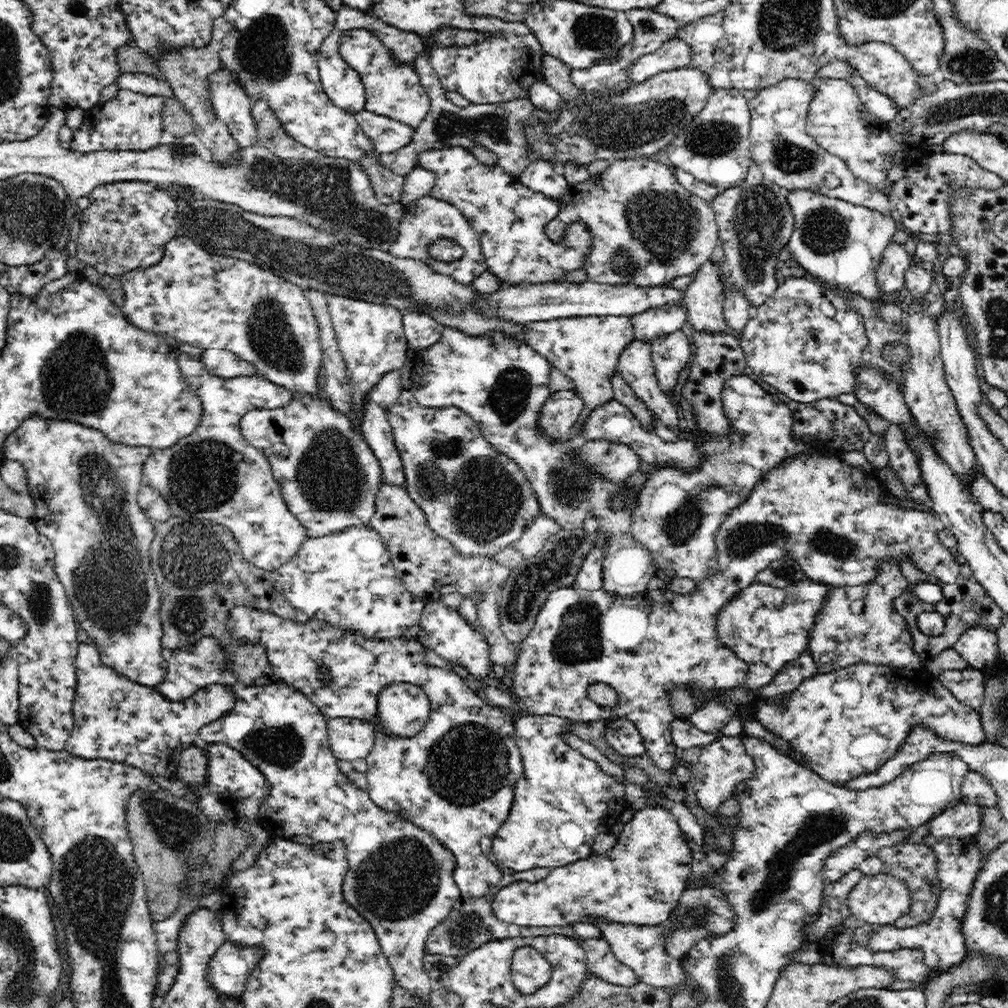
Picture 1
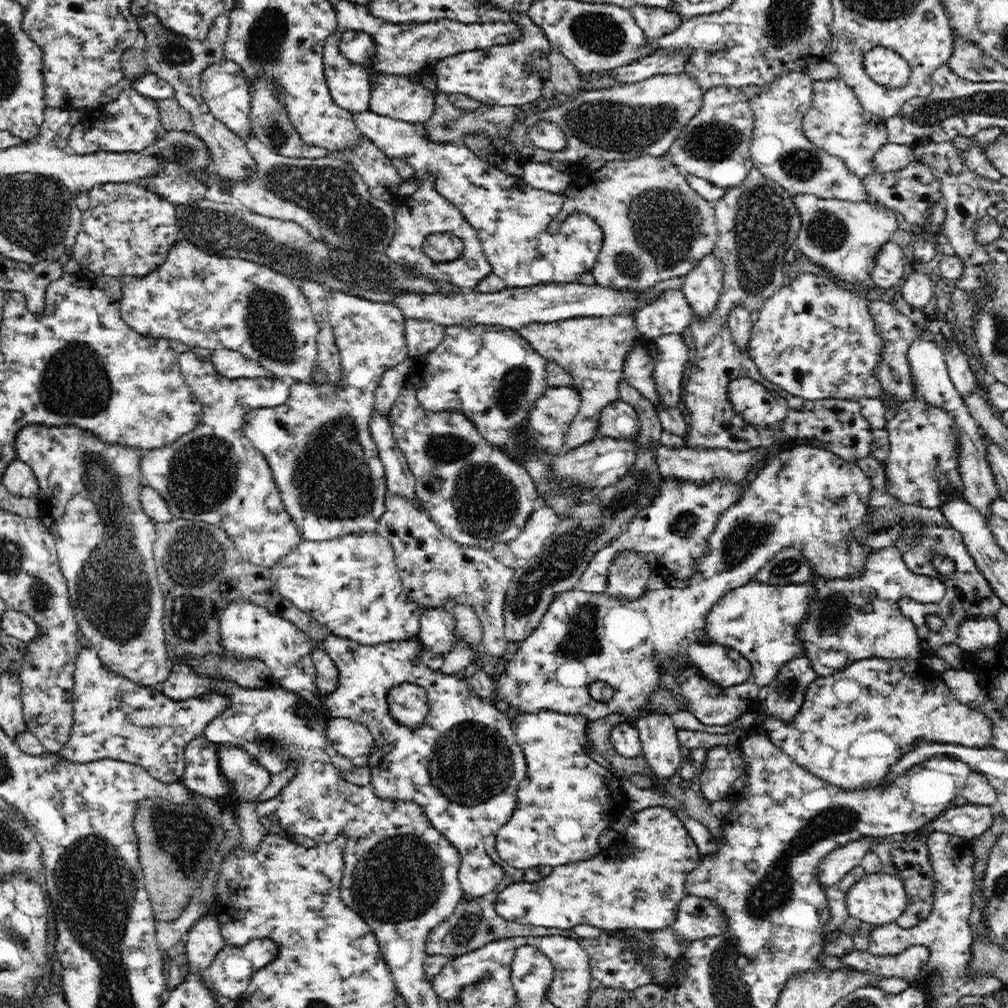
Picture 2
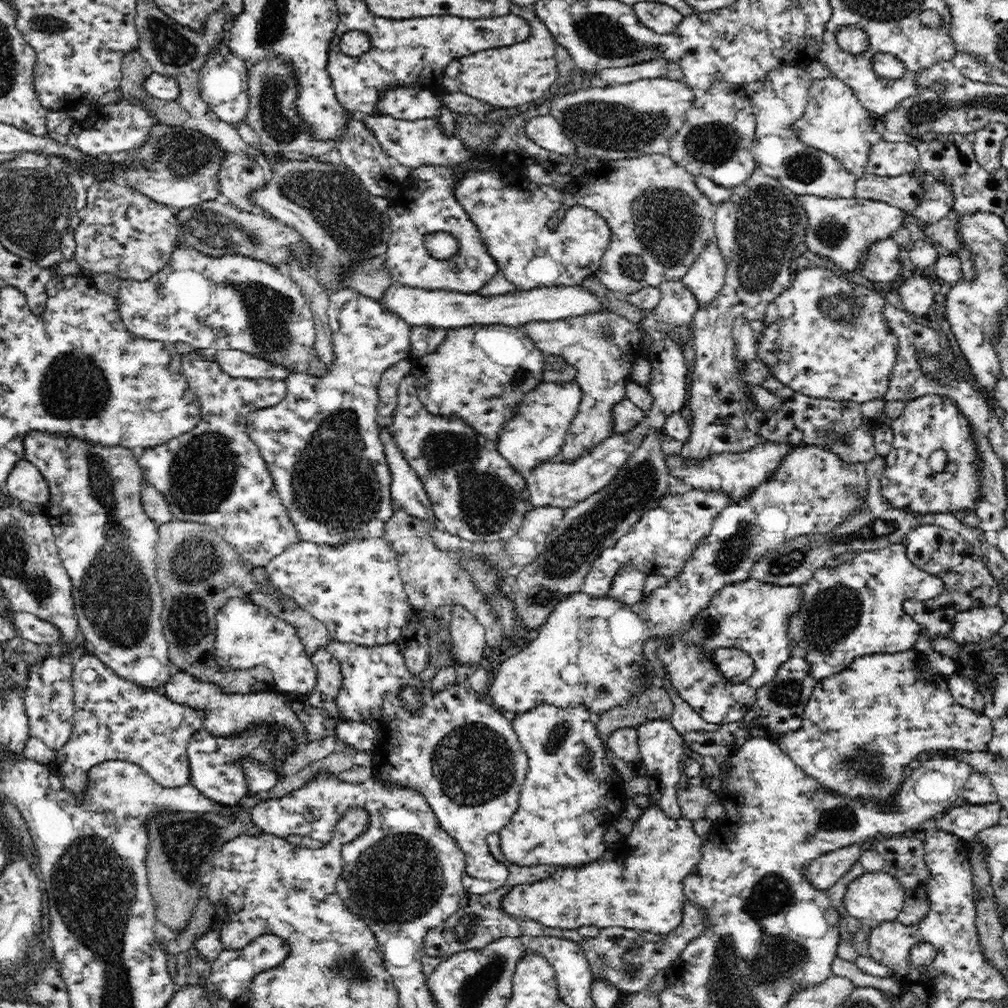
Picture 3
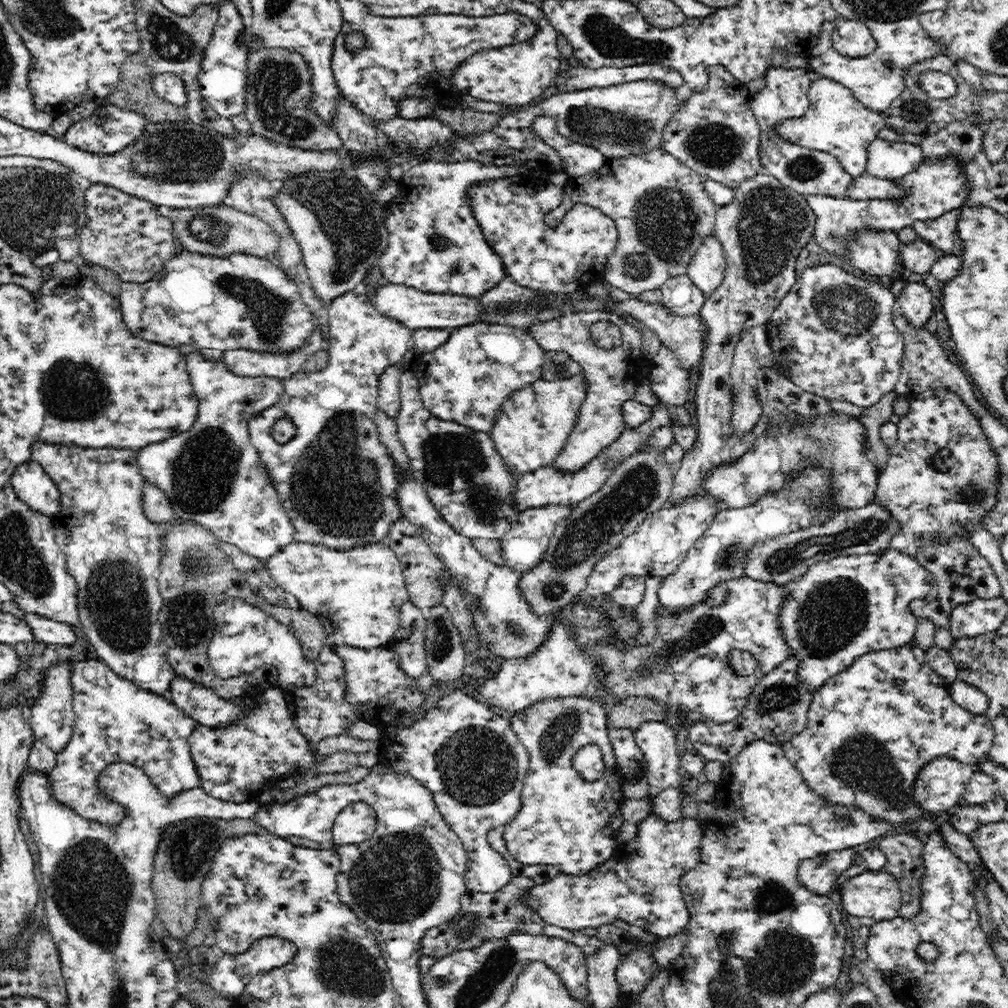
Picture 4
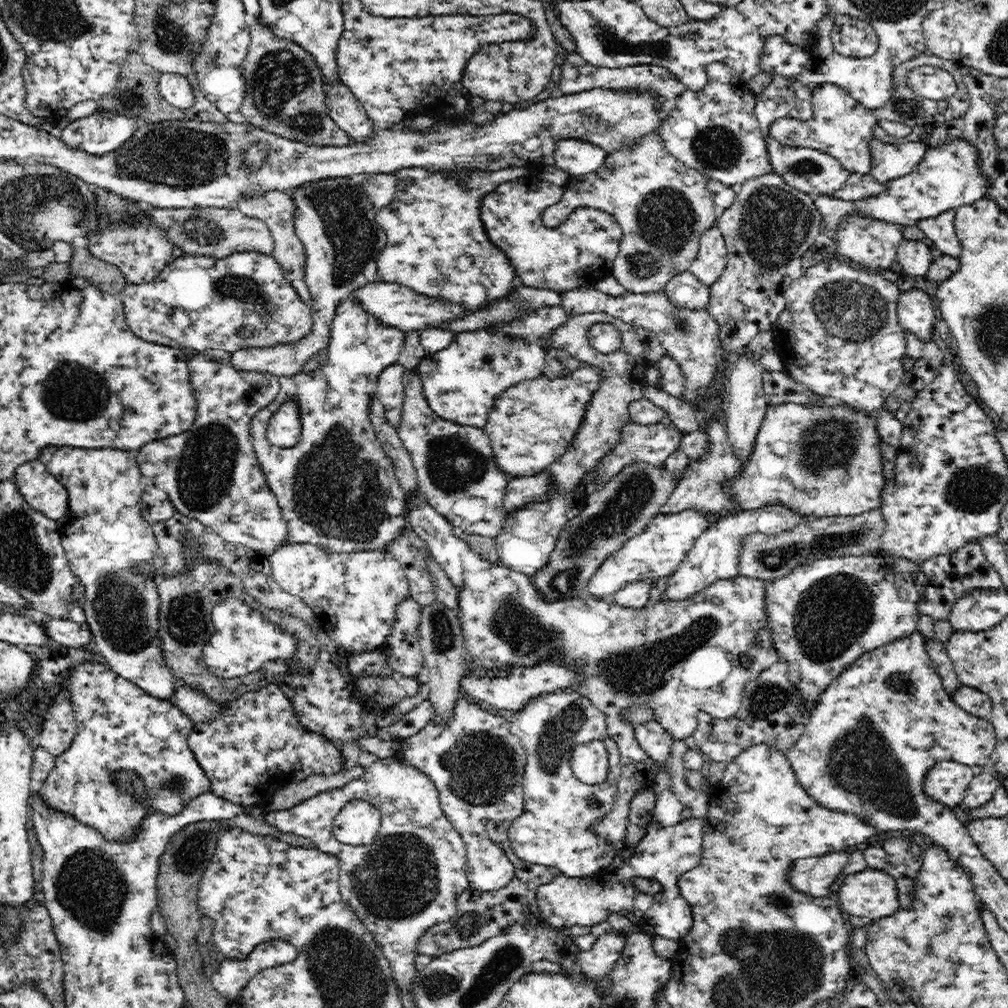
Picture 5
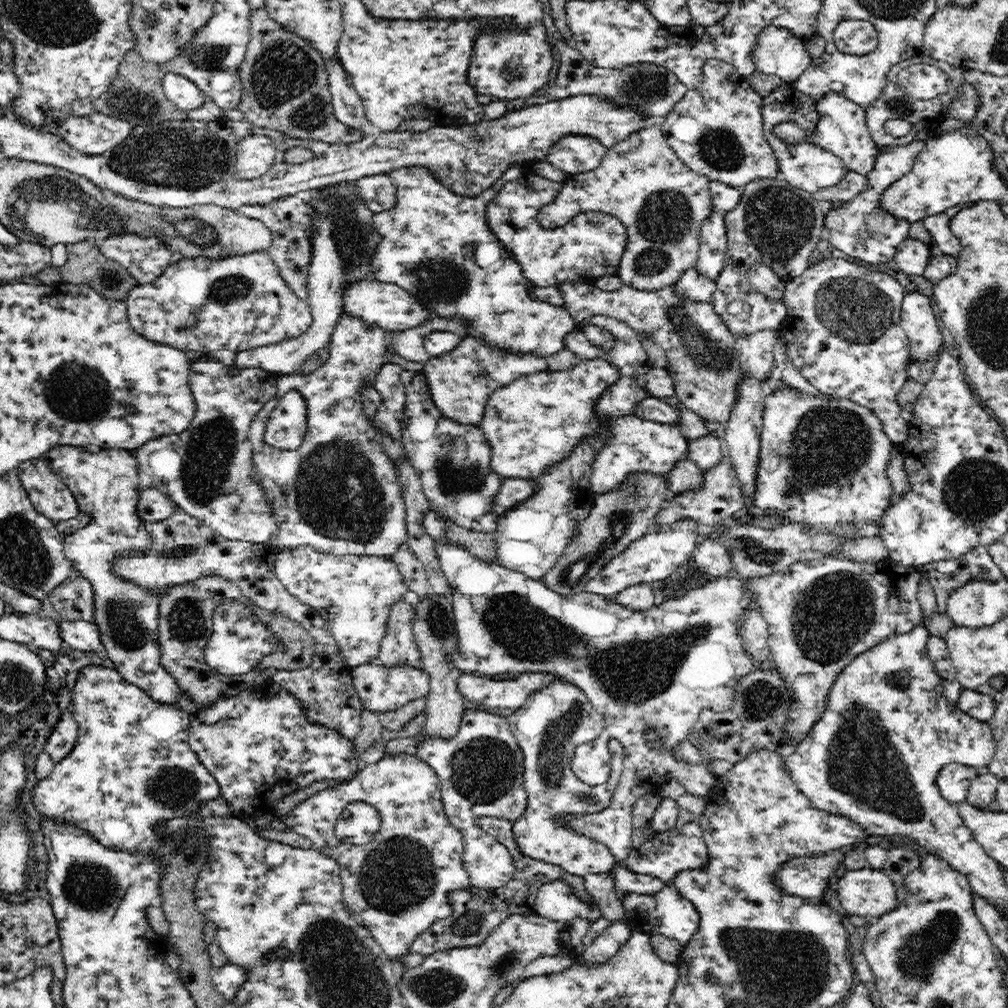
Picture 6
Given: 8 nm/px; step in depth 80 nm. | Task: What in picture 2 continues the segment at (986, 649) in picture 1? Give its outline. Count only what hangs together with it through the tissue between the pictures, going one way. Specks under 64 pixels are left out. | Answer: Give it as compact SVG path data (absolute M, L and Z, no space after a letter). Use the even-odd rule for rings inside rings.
M964 616L958 624L954 641L963 650L976 650L993 644L1002 635L996 616Z

